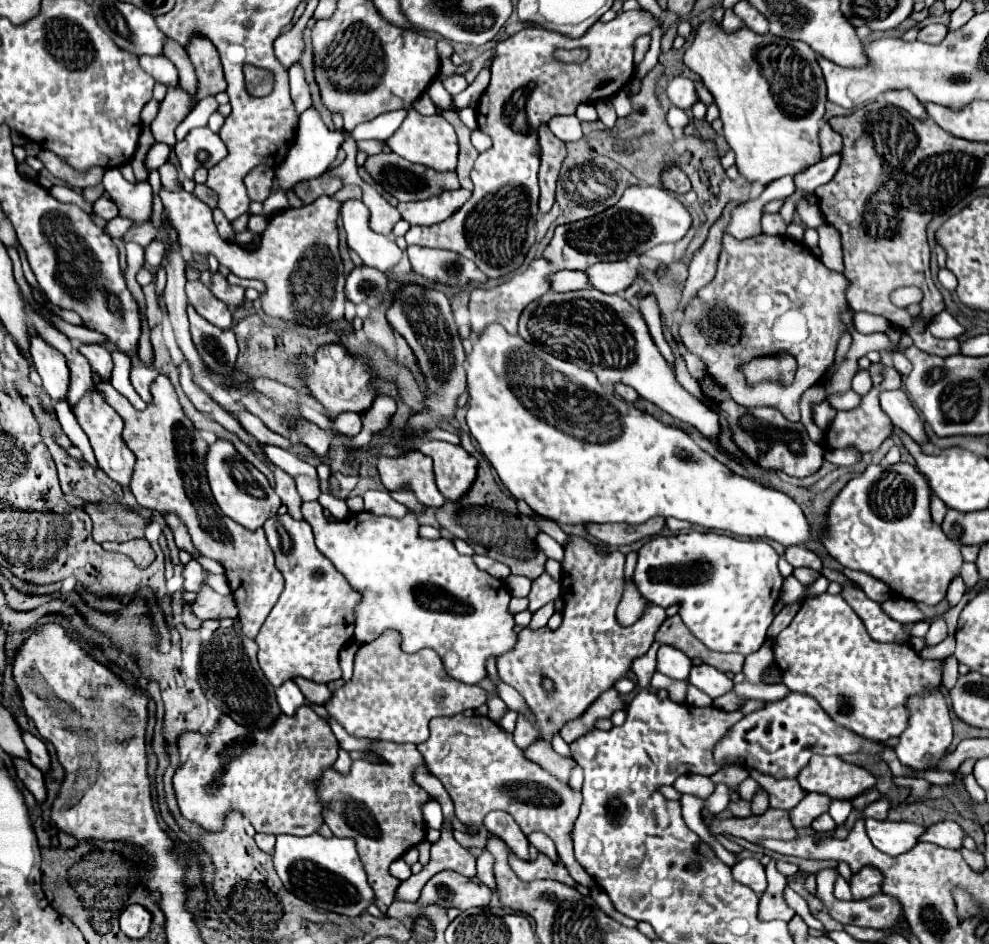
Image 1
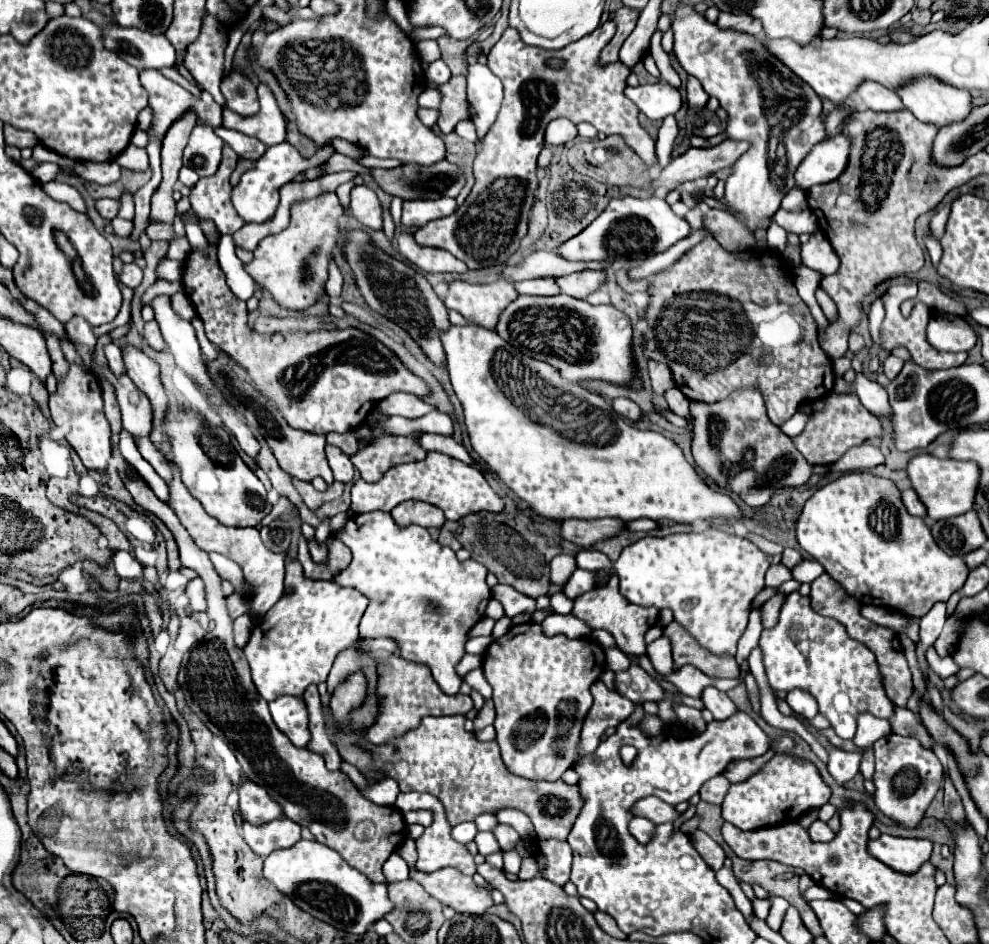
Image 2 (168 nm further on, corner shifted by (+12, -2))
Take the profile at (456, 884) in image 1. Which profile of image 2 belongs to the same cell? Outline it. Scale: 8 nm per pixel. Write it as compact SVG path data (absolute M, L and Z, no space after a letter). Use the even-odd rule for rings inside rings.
M406 839L400 847L396 847L396 853L408 863L408 867L410 867L410 877L414 879L414 881L418 881L432 897L436 897L436 899L440 899L442 901L442 905L448 905L448 907L452 907L456 913L472 913L472 915L482 915L482 913L486 913L492 905L494 905L494 901L492 901L492 895L490 895L490 891L488 889L484 889L484 887L480 887L480 885L476 885L474 881L472 881L472 877L468 877L468 875L462 875L458 869L454 869L454 867L444 867L444 869L438 869L438 871L434 871L434 873L424 873L424 871L418 871L416 869L416 859L418 859L418 853L416 853L416 841L414 839Z

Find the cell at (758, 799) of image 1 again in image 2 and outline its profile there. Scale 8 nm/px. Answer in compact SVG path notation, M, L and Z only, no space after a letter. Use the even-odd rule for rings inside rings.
M774 755L756 775L742 783L730 785L722 803L722 817L742 831L756 831L762 827L774 827L782 821L798 821L810 809L820 809L824 803L828 803L828 799L830 789L808 759Z

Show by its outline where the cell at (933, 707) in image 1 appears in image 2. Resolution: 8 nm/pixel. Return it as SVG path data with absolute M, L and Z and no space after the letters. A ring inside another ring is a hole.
M888 735L874 743L874 755L876 755L876 771L874 771L874 803L876 809L892 819L896 825L904 829L916 829L920 821L924 819L924 813L934 799L936 791L942 785L942 763L934 755L934 751L924 749L918 739L908 737L896 737Z

